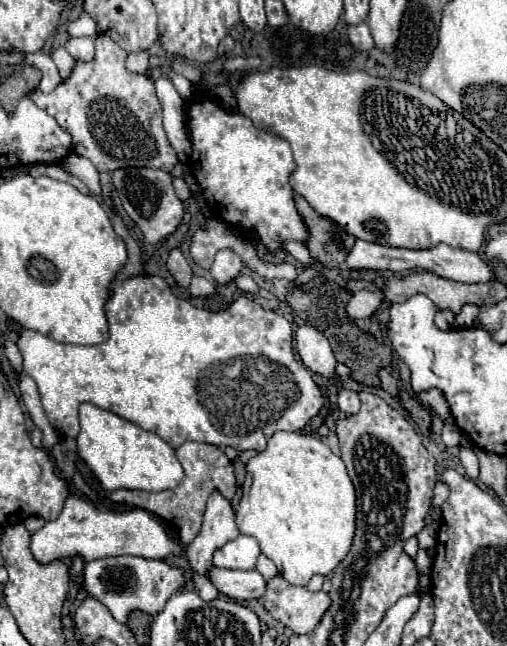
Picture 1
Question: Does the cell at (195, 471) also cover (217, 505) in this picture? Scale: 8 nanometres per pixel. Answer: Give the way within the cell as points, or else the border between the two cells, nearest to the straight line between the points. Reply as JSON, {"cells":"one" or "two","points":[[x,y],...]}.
{"cells":"two","points":[[183,546],[190,544],[199,533],[206,501],[214,491],[219,491],[223,498],[230,501]]}

